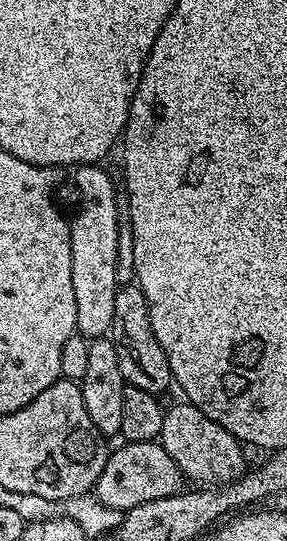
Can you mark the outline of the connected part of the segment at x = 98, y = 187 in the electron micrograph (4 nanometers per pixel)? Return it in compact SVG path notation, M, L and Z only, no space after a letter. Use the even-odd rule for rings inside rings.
M90 164L76 167L72 171L77 181L77 190L81 193L81 207L77 215L71 218L69 235L71 236L71 284L75 284L75 312L77 313L76 333L82 334L85 340L106 337L112 331L115 316L115 296L117 284L117 253L122 238L119 236L119 212L117 204L119 195L113 187L113 178L104 170L104 165Z

